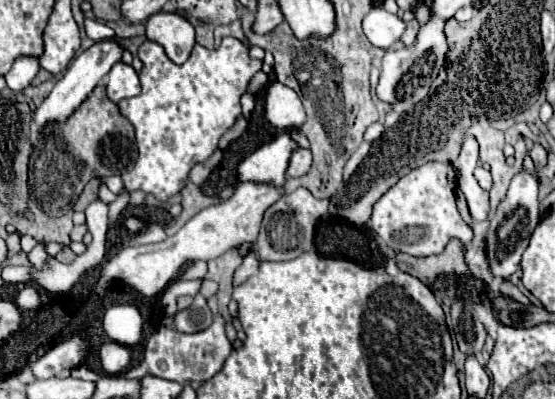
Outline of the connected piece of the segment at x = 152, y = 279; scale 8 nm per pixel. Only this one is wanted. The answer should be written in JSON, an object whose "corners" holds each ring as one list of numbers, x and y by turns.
{"corners":[[239,184,235,194,221,202,207,206,199,210,175,236,169,236,165,242,159,244,141,244,141,246,129,246,129,248,115,248,109,262,103,266,101,278,95,286,97,294,105,292,105,286,113,280,123,280,135,290,139,290,143,296,157,296,161,294,179,274,181,266,189,260,209,260,225,254,231,248,239,248,243,244,251,244,251,250,243,256,243,264,235,270,233,286,243,284,247,278,251,278,259,270,259,260,253,254,259,224,263,220,263,212,283,194,279,188,267,188,267,184]]}

